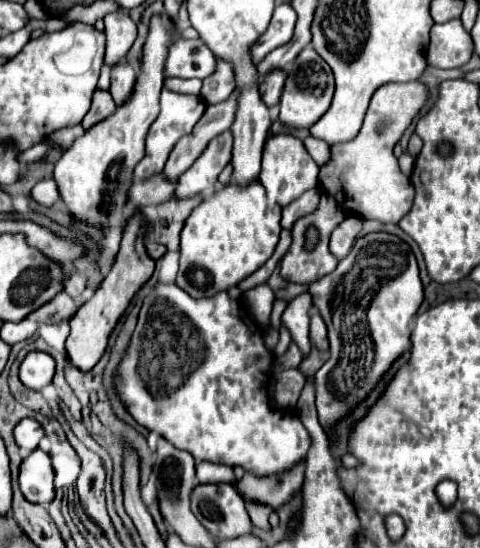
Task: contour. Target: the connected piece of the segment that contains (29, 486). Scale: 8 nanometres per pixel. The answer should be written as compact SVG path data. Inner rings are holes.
M35 449L19 465L19 487L27 501L47 505L55 497L53 489L53 467L49 455Z

